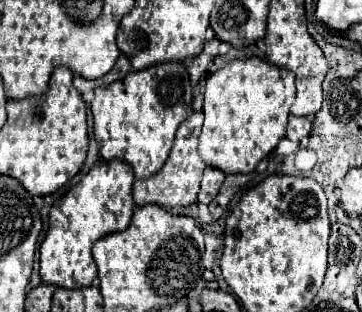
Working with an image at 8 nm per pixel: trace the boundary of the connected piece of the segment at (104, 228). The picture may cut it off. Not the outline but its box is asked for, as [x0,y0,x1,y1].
[39,161,135,289]

